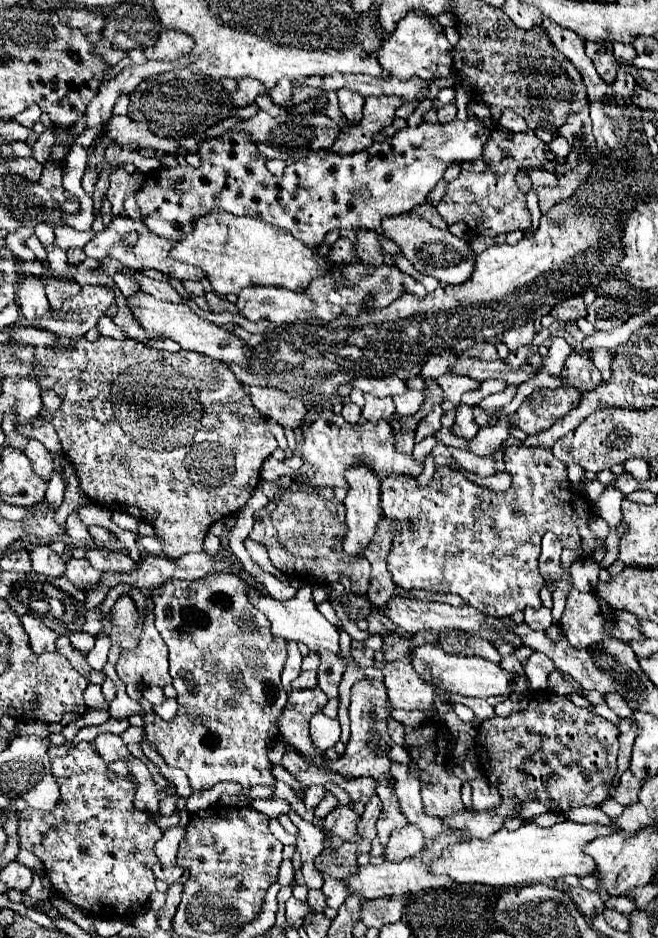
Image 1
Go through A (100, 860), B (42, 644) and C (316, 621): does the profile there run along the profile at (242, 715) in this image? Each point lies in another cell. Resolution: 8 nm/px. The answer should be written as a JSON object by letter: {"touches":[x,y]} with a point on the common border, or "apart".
{"A":"apart","B":"apart","C":{"touches":[261,613]}}

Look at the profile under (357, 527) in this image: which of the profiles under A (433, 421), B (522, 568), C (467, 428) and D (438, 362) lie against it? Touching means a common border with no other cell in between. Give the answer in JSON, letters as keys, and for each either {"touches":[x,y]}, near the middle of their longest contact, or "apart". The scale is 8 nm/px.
{"A":"apart","B":{"touches":[378,499]},"C":"apart","D":"apart"}

